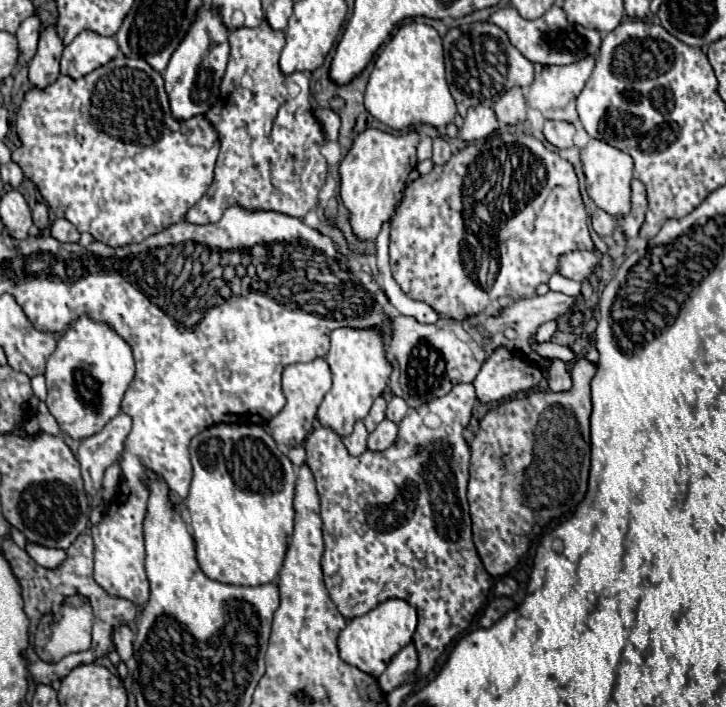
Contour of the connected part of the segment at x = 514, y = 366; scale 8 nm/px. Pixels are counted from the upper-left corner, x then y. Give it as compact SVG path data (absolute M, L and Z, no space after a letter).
M495 349L485 365L481 365L473 387L481 403L501 403L537 387L541 379L543 371L531 361L509 353L509 349Z

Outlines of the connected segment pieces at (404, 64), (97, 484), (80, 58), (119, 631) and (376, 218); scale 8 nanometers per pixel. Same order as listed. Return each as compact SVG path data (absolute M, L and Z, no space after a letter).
M409 23L397 29L375 59L365 89L365 107L375 119L391 129L407 129L415 123L445 127L453 121L457 109L445 81L443 45L439 33L431 25Z
M119 413L103 427L103 431L81 441L77 461L81 463L81 475L89 495L95 495L101 489L103 473L121 455L123 441L129 435L129 431L131 431L131 417Z
M81 31L63 51L61 75L81 79L97 67L109 63L119 51L113 37L101 37L93 31Z
M121 625L115 629L113 643L123 661L127 661L133 655L133 631L127 625Z
M365 129L353 141L347 157L341 161L341 185L339 195L351 213L351 227L359 239L375 239L381 225L395 213L395 205L401 199L409 171L417 165L415 147L419 143L417 131L387 133L381 129Z

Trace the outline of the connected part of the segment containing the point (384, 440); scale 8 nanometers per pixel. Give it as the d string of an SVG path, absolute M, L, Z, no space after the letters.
M385 419L369 435L369 449L371 451L385 451L385 449L389 449L389 445L393 445L393 441L397 441L397 425Z

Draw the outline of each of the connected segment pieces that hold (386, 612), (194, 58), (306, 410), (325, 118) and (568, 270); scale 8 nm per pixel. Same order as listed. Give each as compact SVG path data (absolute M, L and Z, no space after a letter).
M387 599L379 603L375 609L365 613L363 617L355 617L347 623L347 627L339 635L339 655L345 663L359 667L361 671L379 677L393 655L397 655L405 645L413 641L413 633L417 629L417 611L403 599Z
M201 9L191 31L175 49L167 69L163 71L165 91L169 95L171 113L179 121L187 121L189 117L203 115L213 107L219 95L219 83L223 79L227 61L229 61L229 41L227 41L227 27L221 23L215 11Z
M319 357L319 359L313 359L309 363L293 363L293 365L285 367L285 371L283 371L283 393L287 397L287 403L277 413L277 417L273 417L267 423L267 429L273 435L273 439L277 443L285 443L287 447L301 445L305 441L305 437L309 435L313 421L315 421L317 407L329 389L331 389L331 371L329 371L329 365L325 359Z
M313 103L313 109L315 109L317 119L319 119L321 125L323 125L323 131L325 131L325 135L327 135L327 139L329 139L329 141L337 141L337 139L339 139L339 127L341 127L339 115L333 113L331 109L321 109L317 103Z
M573 251L561 257L559 269L561 269L561 275L583 283L595 273L595 269L599 267L599 261L601 259L591 251Z

